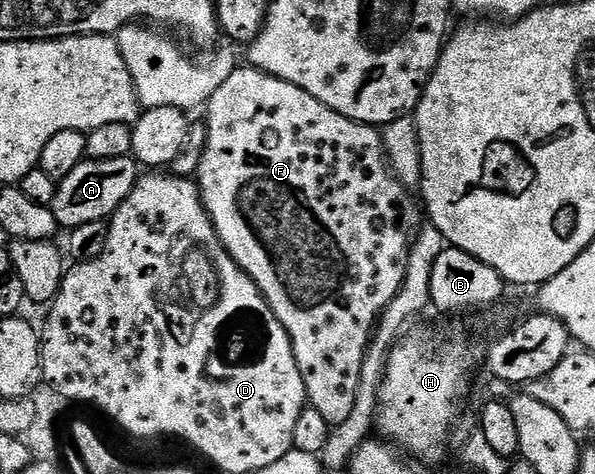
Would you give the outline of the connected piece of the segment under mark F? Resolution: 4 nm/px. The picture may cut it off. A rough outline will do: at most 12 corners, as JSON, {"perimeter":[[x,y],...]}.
{"perimeter":[[249,64],[196,175],[348,419],[424,222],[375,127]]}

